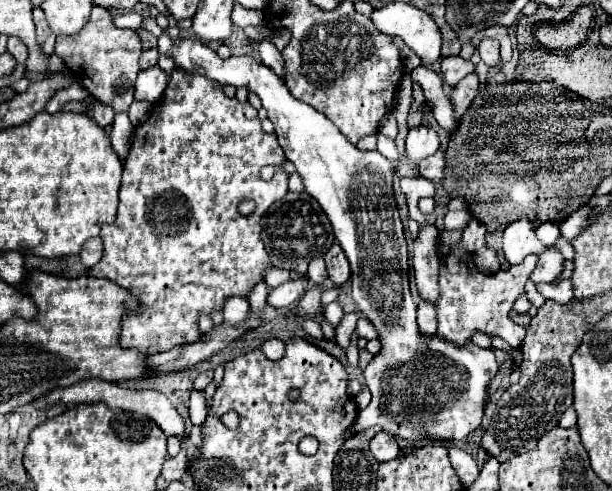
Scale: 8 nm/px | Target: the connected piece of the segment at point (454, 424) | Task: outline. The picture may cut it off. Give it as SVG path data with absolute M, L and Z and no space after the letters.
M161 33L157 37L157 49L161 55L171 57L175 61L175 67L183 69L185 73L199 73L219 81L221 85L245 87L255 91L269 119L273 121L275 135L279 145L283 147L285 157L295 165L295 173L303 179L305 191L321 205L321 209L329 217L335 237L341 243L351 263L353 299L359 311L363 313L363 317L367 317L375 325L375 329L379 331L379 341L383 343L383 353L375 355L373 361L365 367L365 383L373 399L363 411L359 411L353 431L363 431L373 425L381 425L385 431L391 431L395 437L401 437L405 441L425 441L429 437L435 441L441 439L455 441L455 439L465 439L471 431L475 431L483 417L487 383L497 373L495 353L489 349L481 349L473 343L469 343L467 347L455 347L443 343L437 337L423 339L419 335L415 321L417 307L415 303L403 303L403 301L413 301L413 297L409 293L409 279L407 279L409 259L407 259L405 229L393 193L393 177L395 177L393 163L385 159L379 151L359 151L355 145L347 141L347 137L341 135L339 129L335 129L335 125L323 113L295 99L289 93L287 85L267 65L257 63L251 57L243 55L243 57L221 59L199 39L187 39L187 37L171 39L167 33Z

